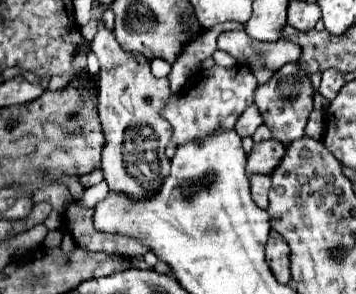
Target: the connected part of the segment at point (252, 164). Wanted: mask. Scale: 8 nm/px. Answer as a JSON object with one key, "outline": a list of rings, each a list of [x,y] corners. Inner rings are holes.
{"outline":[[[277,139],[261,141],[253,145],[253,151],[247,155],[246,174],[263,173],[269,175],[271,169],[275,169],[285,153],[285,145]]]}

